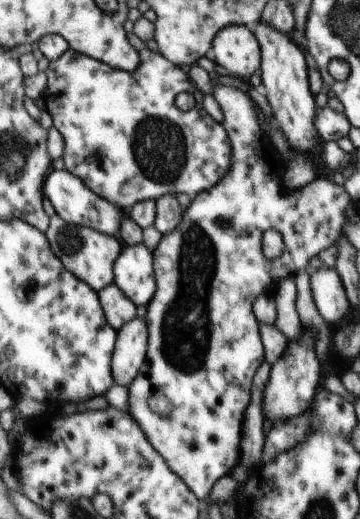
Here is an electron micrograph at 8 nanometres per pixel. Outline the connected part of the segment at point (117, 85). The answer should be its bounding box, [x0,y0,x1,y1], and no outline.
[42,33,232,211]

